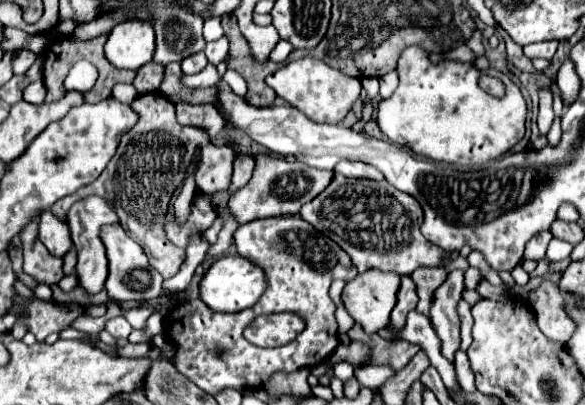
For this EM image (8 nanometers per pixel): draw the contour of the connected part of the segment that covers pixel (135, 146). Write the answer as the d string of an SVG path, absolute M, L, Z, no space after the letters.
M159 91L135 97L131 107L139 115L139 121L121 137L117 153L109 161L101 177L91 185L79 189L77 193L59 199L51 207L51 213L67 223L67 211L75 201L89 195L103 197L109 207L119 215L121 227L153 257L149 259L151 267L157 269L165 279L169 279L179 271L181 263L185 261L185 251L177 249L163 235L163 219L169 199L173 191L183 183L197 147L201 147L201 143L207 143L209 135L201 127L181 127L175 119L175 105L167 97L159 95Z

